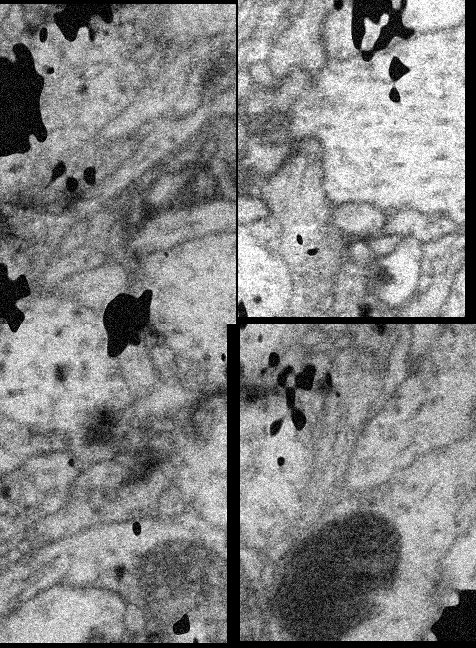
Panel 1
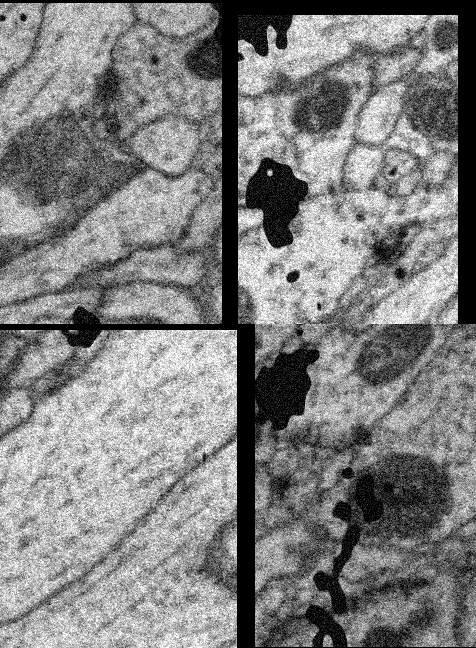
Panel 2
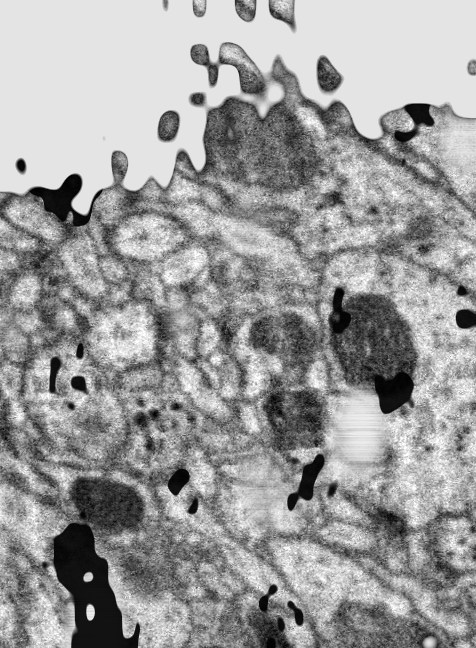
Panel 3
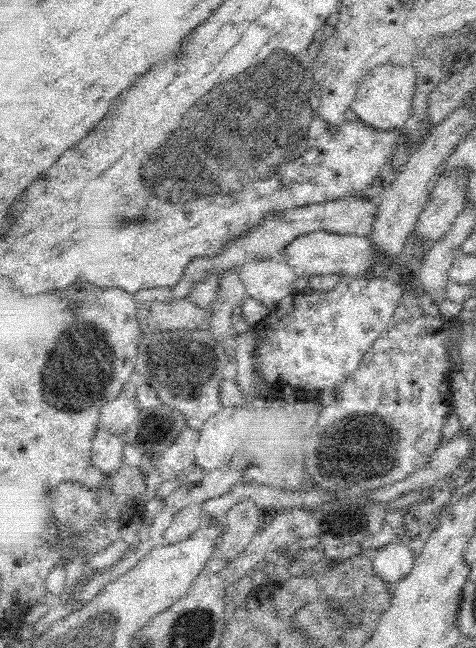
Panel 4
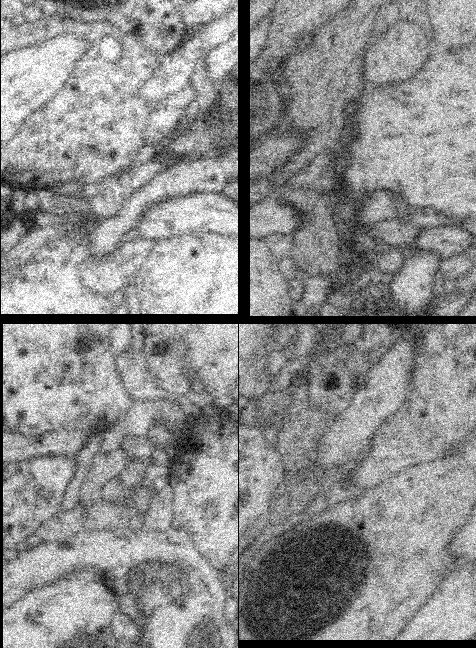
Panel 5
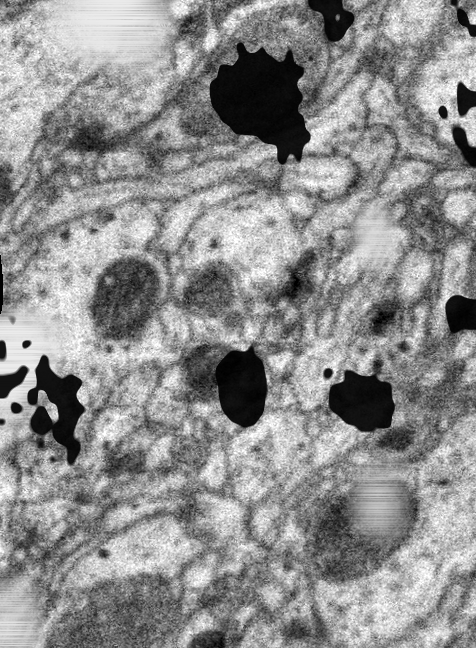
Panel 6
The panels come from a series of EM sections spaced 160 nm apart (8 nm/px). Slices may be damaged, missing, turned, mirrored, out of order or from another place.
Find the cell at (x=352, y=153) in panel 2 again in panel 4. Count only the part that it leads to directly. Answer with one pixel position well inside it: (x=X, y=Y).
(x=107, y=452)

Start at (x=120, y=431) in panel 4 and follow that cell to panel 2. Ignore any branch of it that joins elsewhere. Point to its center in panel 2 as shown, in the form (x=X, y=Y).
(x=377, y=120)

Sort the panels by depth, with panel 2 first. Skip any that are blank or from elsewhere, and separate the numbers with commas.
2, 4, 3, 6, 5, 1

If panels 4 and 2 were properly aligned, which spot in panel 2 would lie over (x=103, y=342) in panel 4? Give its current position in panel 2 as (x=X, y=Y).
(x=350, y=69)

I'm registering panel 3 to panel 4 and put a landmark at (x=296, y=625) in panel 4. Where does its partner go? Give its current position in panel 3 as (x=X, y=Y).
(x=159, y=613)

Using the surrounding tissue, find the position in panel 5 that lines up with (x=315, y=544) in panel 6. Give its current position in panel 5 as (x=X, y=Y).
(x=259, y=592)

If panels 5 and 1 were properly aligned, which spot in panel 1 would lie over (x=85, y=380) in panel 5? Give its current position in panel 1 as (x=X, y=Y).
(x=95, y=377)

